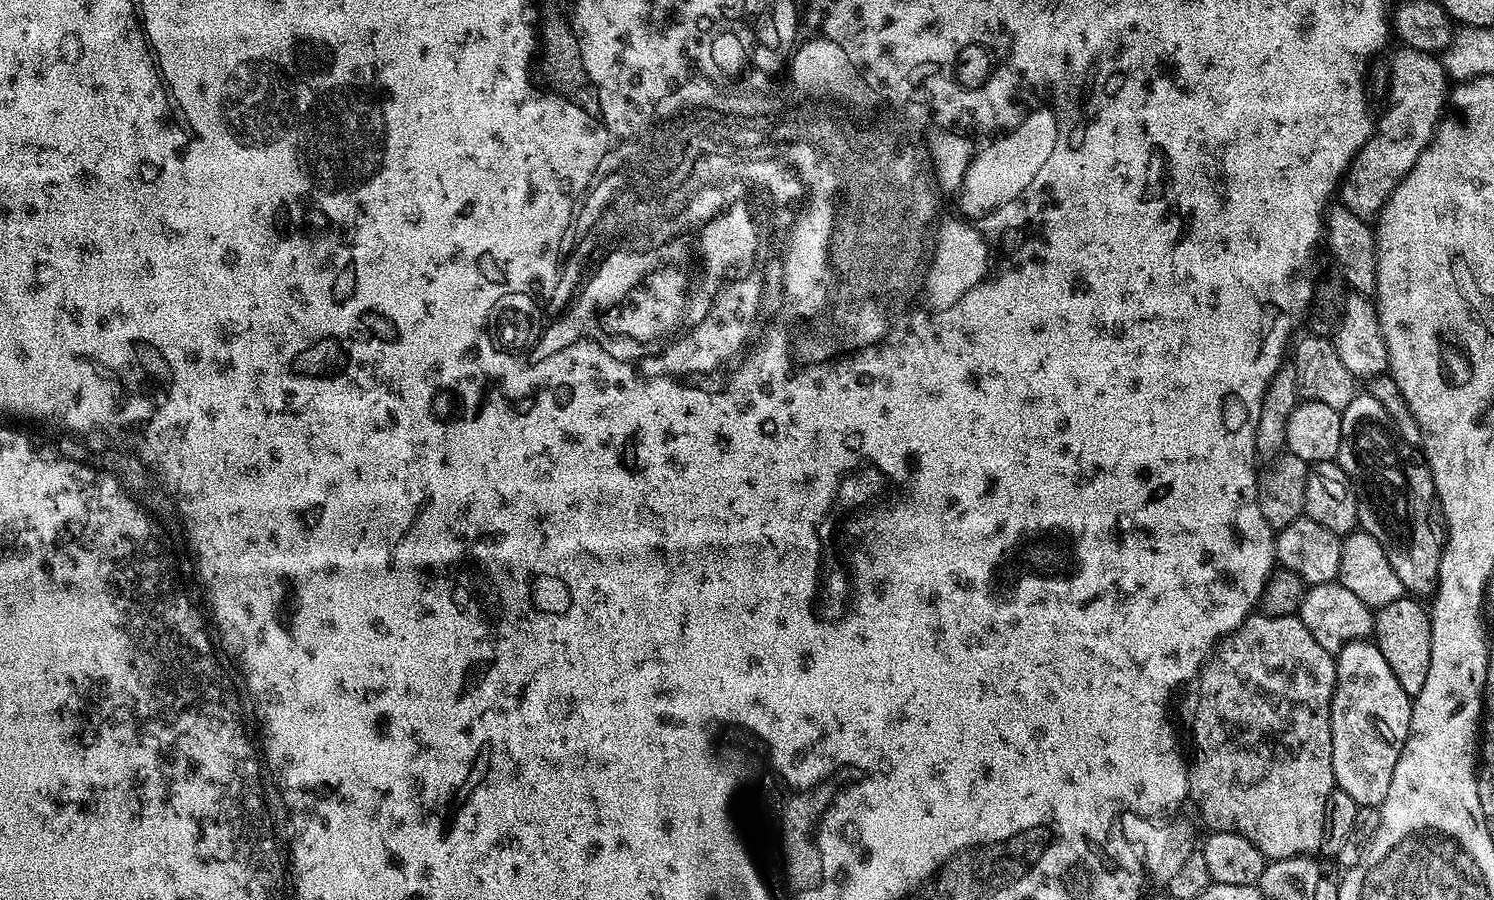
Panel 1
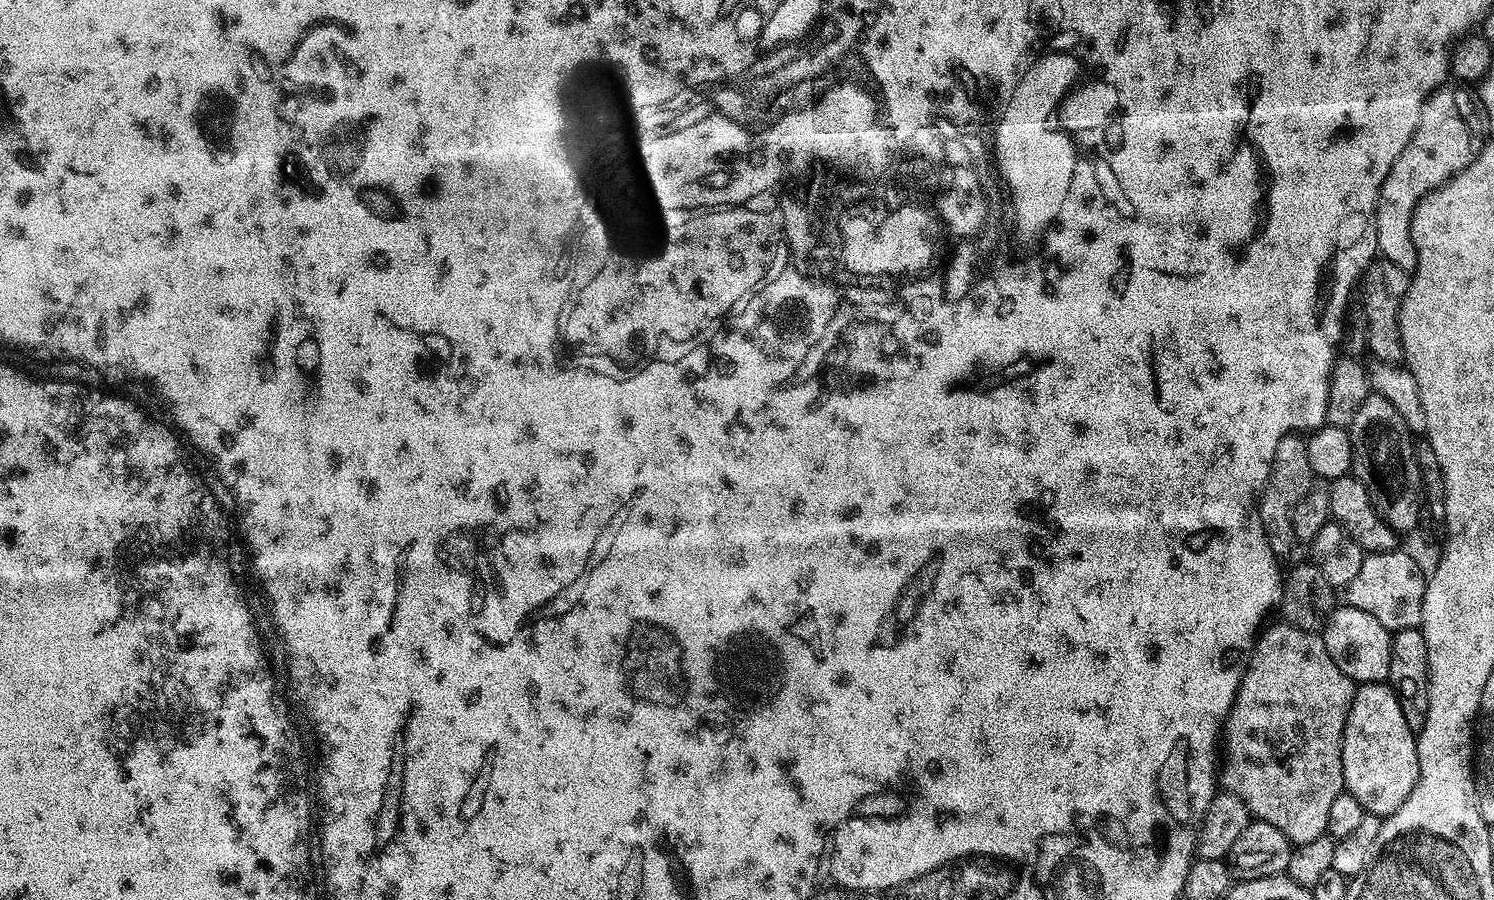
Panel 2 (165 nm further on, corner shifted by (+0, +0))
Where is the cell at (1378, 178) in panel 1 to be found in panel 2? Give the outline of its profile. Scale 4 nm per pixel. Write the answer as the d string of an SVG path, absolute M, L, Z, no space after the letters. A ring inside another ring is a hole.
M1441 86L1424 99L1418 126L1410 142L1406 142L1406 150L1394 158L1394 166L1390 166L1386 182L1382 182L1376 203L1376 247L1383 259L1411 273L1416 267L1416 251L1410 238L1410 222L1418 202L1427 192L1440 188L1445 181L1461 172L1472 161L1473 155L1472 136L1460 113L1460 104L1448 86Z

